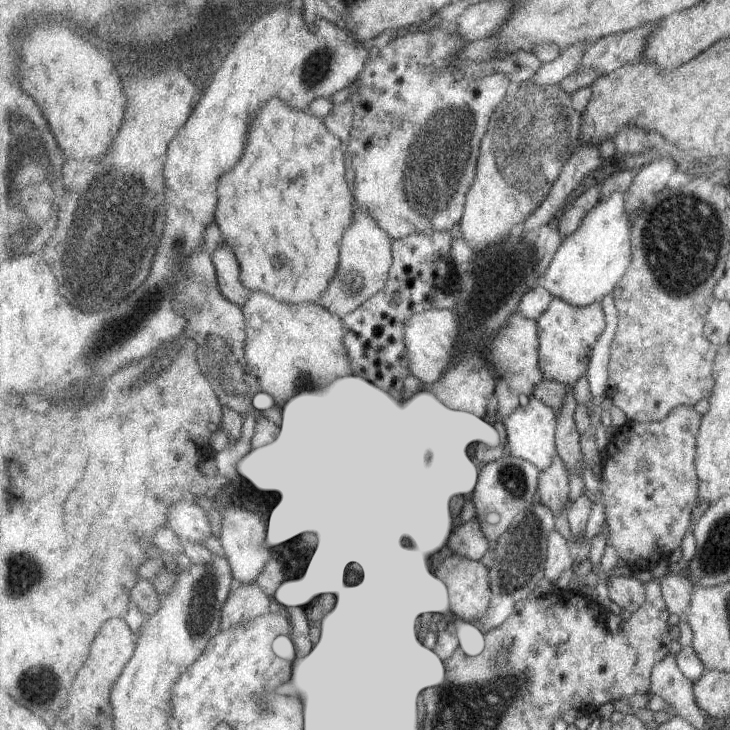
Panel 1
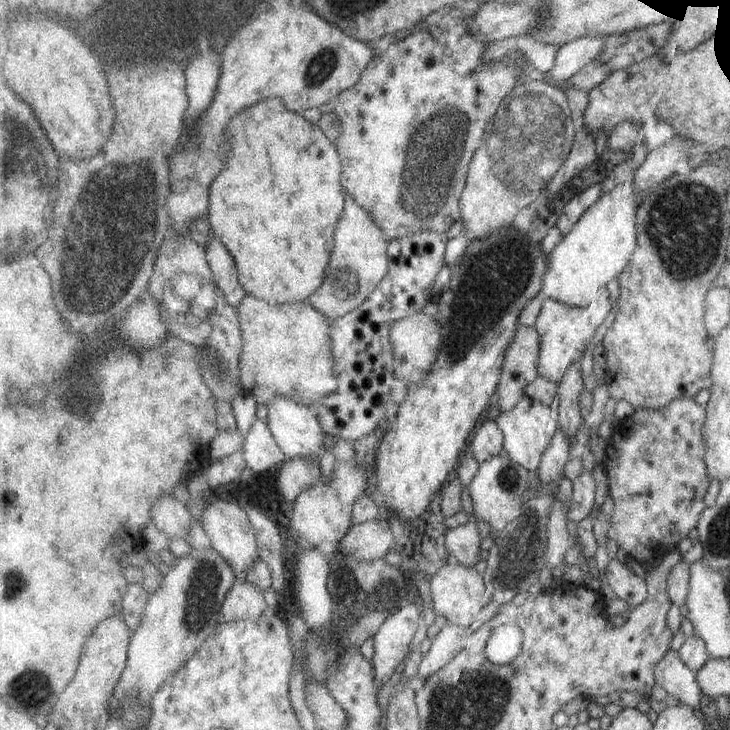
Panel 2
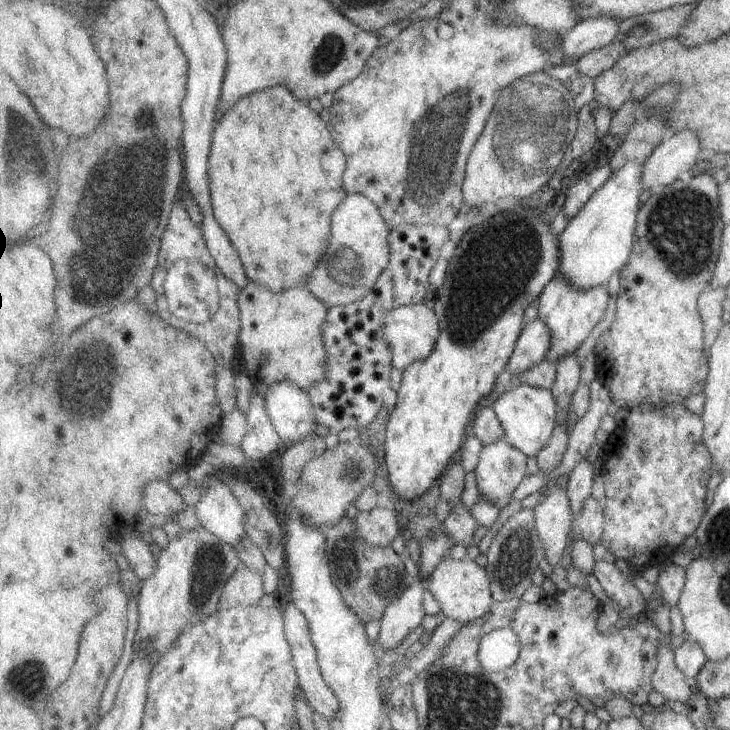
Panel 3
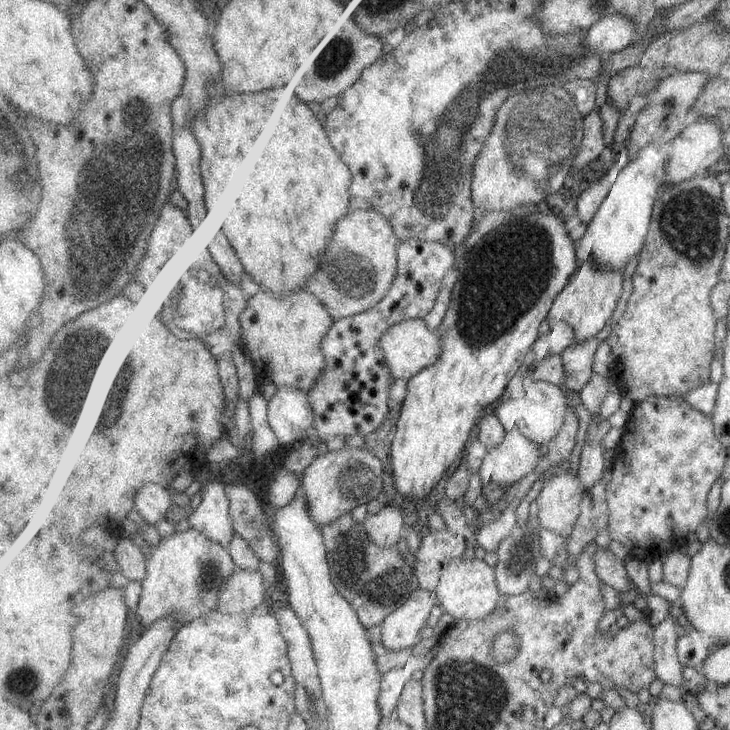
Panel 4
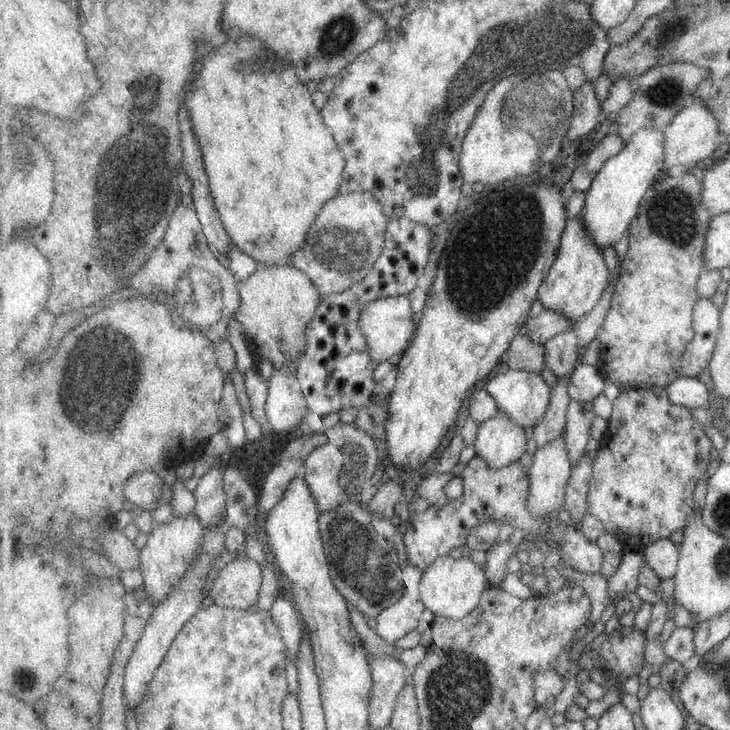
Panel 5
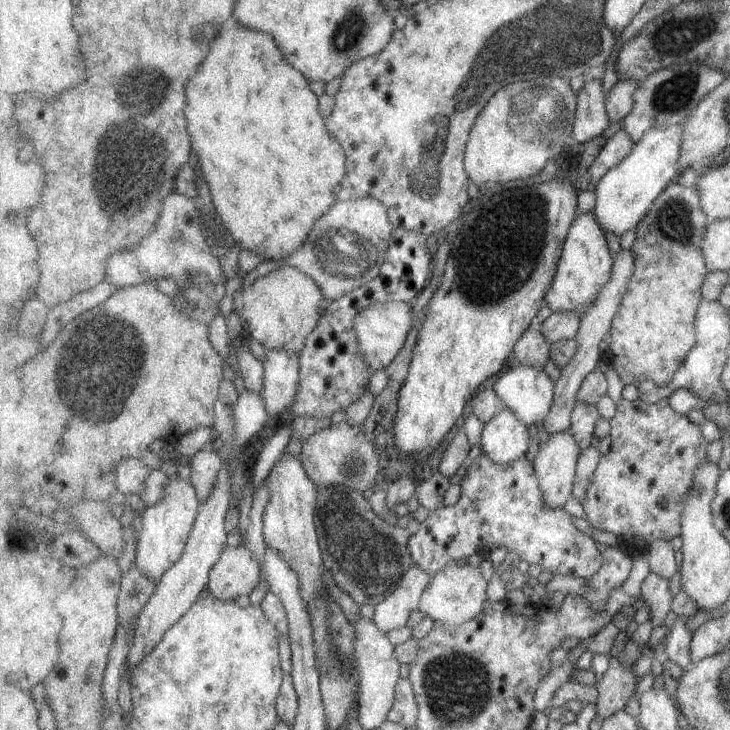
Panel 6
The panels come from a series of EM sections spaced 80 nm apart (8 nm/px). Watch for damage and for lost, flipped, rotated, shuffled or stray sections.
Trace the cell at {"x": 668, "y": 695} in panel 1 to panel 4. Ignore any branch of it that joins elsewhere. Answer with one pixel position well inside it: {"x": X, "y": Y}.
{"x": 669, "y": 667}

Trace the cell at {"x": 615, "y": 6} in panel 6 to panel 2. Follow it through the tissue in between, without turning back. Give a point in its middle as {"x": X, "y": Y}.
{"x": 573, "y": 58}

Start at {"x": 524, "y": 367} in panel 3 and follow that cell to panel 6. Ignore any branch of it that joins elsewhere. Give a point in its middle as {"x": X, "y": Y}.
{"x": 558, "y": 327}

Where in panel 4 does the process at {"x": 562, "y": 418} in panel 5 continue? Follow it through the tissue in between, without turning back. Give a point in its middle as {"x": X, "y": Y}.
{"x": 561, "y": 448}

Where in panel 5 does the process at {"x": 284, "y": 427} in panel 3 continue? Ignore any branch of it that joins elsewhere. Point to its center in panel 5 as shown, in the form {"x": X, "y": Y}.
{"x": 288, "y": 400}

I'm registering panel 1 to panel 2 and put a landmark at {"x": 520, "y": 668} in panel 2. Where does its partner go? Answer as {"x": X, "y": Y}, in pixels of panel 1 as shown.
{"x": 517, "y": 676}

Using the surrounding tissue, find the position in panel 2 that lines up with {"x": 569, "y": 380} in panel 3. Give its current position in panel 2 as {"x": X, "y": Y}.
{"x": 572, "y": 372}

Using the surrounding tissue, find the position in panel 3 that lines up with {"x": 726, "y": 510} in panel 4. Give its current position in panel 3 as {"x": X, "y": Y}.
{"x": 717, "y": 513}

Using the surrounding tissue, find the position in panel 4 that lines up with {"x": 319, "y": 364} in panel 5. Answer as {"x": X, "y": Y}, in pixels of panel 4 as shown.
{"x": 328, "y": 383}

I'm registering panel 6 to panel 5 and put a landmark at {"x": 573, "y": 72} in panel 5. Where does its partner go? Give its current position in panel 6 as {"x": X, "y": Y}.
{"x": 577, "y": 79}

